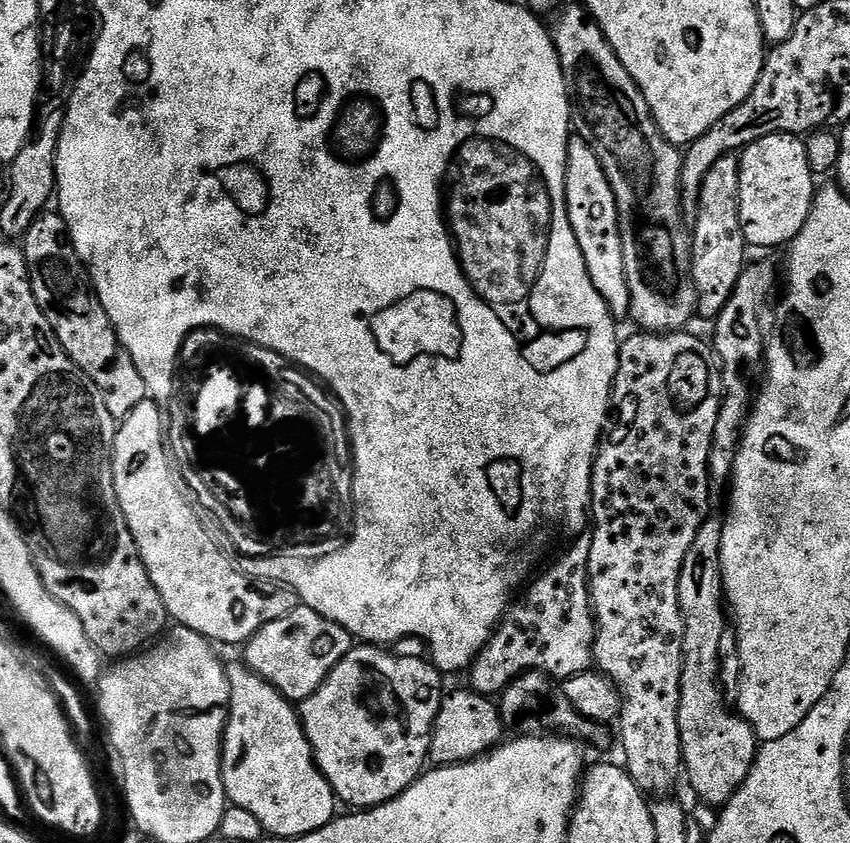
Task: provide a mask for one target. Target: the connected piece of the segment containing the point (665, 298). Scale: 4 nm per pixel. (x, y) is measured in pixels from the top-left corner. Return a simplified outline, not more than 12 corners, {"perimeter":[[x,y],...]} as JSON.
{"perimeter":[[579,3],[550,24],[616,195],[631,319],[697,315],[682,152]]}

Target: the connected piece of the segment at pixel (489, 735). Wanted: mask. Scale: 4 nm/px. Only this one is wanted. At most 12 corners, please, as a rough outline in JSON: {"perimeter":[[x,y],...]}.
{"perimeter":[[449,691],[432,724],[428,760],[462,764],[501,743],[499,707]]}

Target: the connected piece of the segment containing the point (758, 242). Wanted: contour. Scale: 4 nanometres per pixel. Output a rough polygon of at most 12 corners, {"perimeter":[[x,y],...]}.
{"perimeter":[[770,134],[739,153],[745,245],[780,248],[816,198],[807,143]]}

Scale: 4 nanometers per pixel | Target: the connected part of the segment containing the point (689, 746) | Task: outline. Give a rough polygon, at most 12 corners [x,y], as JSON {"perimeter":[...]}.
{"perimeter":[[722,524],[682,562],[678,730],[686,780],[723,806],[756,760],[756,731],[720,686]]}

